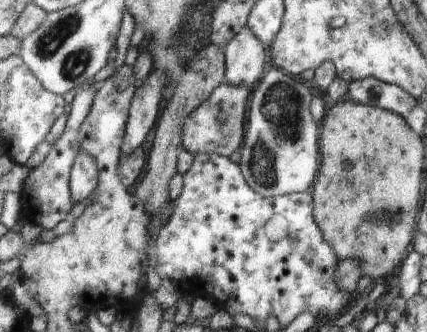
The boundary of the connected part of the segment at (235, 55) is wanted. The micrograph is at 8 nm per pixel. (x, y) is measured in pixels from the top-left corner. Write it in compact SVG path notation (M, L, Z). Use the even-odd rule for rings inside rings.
M246 25L227 45L227 82L254 89L269 60L265 48Z

